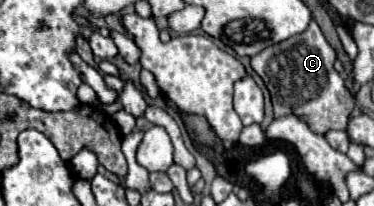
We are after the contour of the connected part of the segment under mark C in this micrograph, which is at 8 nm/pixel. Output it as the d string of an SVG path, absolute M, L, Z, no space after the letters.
M312 19L308 29L262 49L252 57L252 69L262 77L270 91L274 117L296 115L314 131L324 135L330 129L346 129L348 117L356 105L344 79L334 71L336 53L324 39L318 23Z

